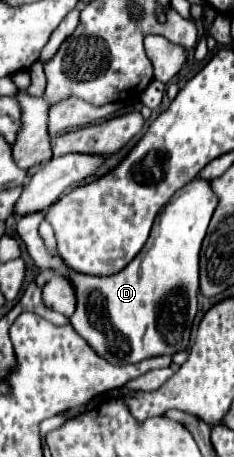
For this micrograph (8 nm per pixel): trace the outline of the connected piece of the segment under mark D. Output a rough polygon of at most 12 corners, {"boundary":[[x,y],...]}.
{"boundary":[[197,175],[121,273],[73,271],[37,233],[39,269],[67,273],[75,331],[109,363],[187,349],[197,257],[215,207]]}

